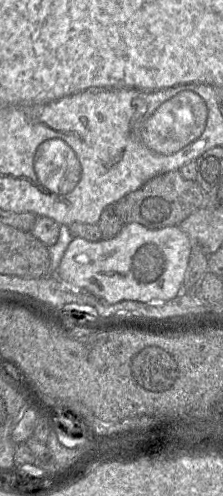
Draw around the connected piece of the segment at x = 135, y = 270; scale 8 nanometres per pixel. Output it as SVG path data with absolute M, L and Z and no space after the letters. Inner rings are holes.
M129 223L111 239L92 242L74 237L56 271L63 281L86 289L110 304L140 301L166 303L183 290L192 243L179 226L150 229Z

